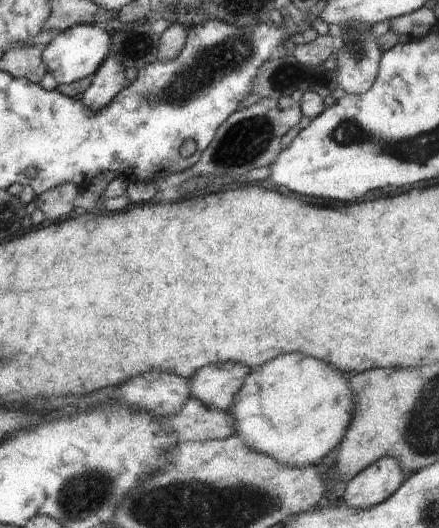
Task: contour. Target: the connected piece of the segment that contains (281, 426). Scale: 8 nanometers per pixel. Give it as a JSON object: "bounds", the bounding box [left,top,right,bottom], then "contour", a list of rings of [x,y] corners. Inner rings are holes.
{"bounds":[227,353,355,468],"contour":[[[301,353],[281,354],[265,362],[263,366],[252,369],[245,378],[239,394],[233,400],[233,406],[227,411],[233,416],[236,435],[249,448],[263,452],[291,468],[303,468],[307,464],[320,462],[333,448],[339,448],[351,424],[355,400],[348,377],[349,374],[339,372],[327,362]]]}

